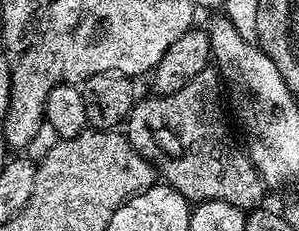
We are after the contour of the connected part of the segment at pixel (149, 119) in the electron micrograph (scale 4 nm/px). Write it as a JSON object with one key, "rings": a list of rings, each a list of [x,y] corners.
{"rings":[[[214,69],[201,71],[184,89],[171,95],[155,94],[154,99],[139,98],[124,124],[127,141],[156,168],[167,184],[175,187],[186,199],[203,203],[204,201],[228,201],[243,209],[254,209],[259,206],[262,194],[268,191],[262,182],[260,173],[252,165],[249,155],[241,146],[234,144],[230,131],[226,128],[224,107],[224,84]]]}

